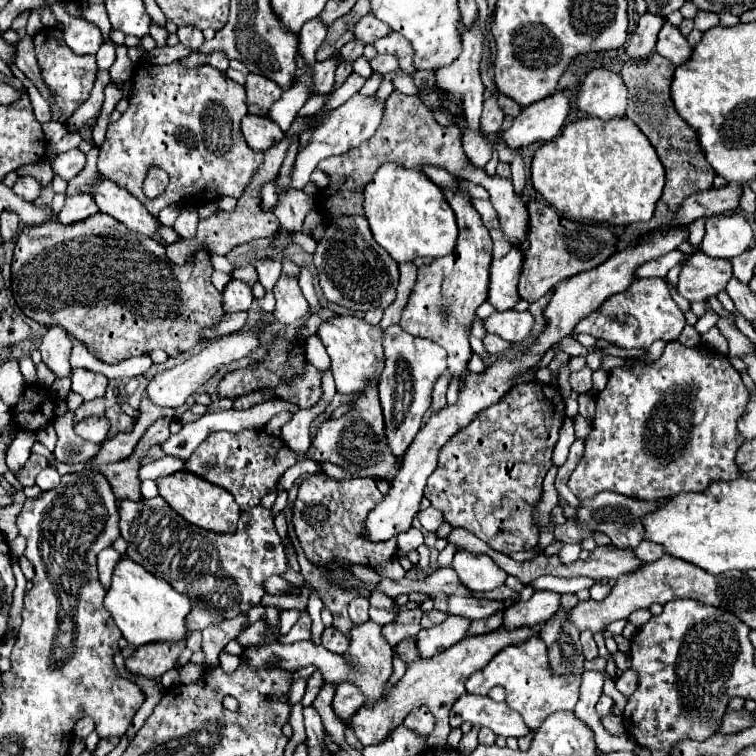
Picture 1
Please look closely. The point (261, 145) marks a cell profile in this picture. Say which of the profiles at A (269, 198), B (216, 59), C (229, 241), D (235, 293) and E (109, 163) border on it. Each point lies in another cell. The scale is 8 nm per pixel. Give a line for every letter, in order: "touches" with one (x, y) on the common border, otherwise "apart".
A: apart
B: apart
C: touches (277, 143)
D: apart
E: touches (245, 138)

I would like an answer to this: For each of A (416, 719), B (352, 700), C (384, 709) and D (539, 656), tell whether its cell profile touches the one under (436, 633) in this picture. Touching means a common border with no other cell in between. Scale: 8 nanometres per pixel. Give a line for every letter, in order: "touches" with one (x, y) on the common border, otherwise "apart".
A: apart
B: apart
C: touches (443, 650)
D: apart

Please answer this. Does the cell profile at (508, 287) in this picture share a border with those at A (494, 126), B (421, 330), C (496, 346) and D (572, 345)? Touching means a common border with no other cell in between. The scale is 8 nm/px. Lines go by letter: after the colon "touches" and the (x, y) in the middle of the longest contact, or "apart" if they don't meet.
A: apart
B: touches (488, 279)
C: apart
D: apart

